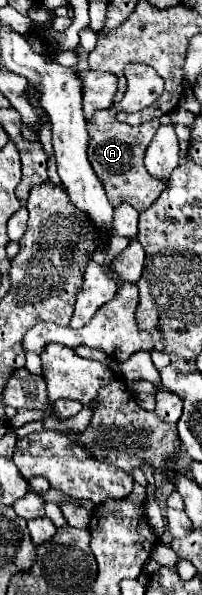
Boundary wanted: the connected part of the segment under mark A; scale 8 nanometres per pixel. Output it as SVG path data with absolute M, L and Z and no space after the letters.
M116 108L108 110L98 110L94 118L88 122L88 134L90 134L90 144L88 144L88 160L100 178L100 182L106 188L106 196L114 208L118 208L122 202L134 206L138 212L146 210L152 206L152 202L160 196L160 192L166 188L166 182L158 182L156 178L150 178L144 168L144 154L148 144L152 142L156 130L158 130L158 120L150 120L138 126L122 124L114 120Z

